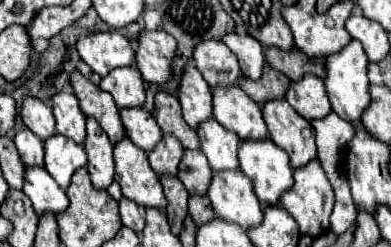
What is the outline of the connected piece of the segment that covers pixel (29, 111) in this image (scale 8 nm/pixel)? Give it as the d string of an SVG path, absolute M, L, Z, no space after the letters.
M24 96L22 108L20 108L20 118L40 140L46 140L48 136L56 134L50 106L44 104L36 96Z

